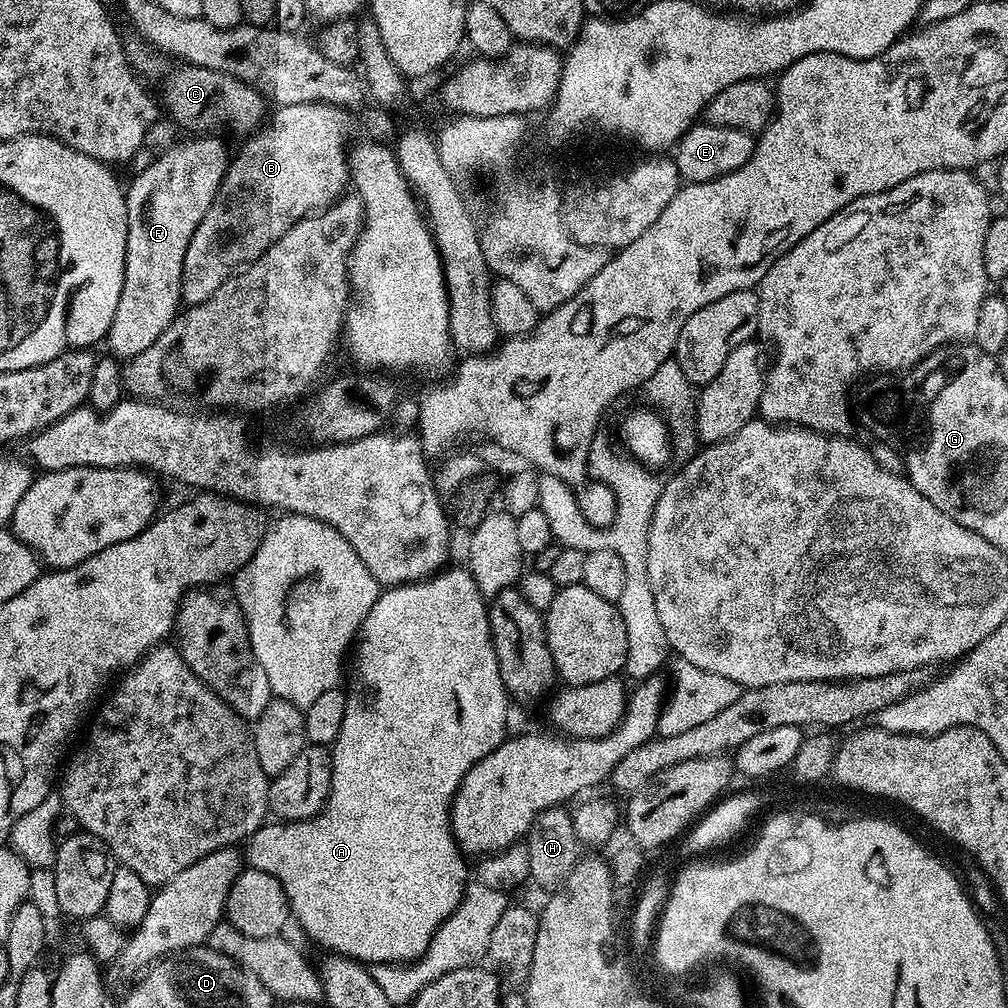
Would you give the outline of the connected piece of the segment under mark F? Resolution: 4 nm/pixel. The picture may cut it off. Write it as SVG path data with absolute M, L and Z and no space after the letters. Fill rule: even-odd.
M192 134L189 140L172 144L160 157L149 159L148 165L139 169L129 184L126 184L124 201L127 206L127 242L124 259L122 291L118 307L106 337L107 348L117 359L129 360L152 346L162 330L179 312L182 304L181 276L184 269L186 249L194 230L206 216L220 189L222 178L228 169L230 148L216 134Z

